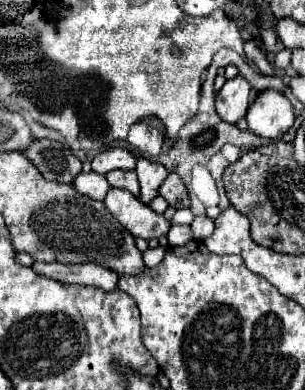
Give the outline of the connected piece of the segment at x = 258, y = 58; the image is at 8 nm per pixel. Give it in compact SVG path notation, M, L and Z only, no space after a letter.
M255 38L247 40L247 42L245 42L245 54L247 54L249 60L253 60L253 62L259 66L259 70L261 70L263 74L267 74L267 76L273 74L273 68L271 68L271 64L269 64L269 60L265 58L259 40L255 40Z

